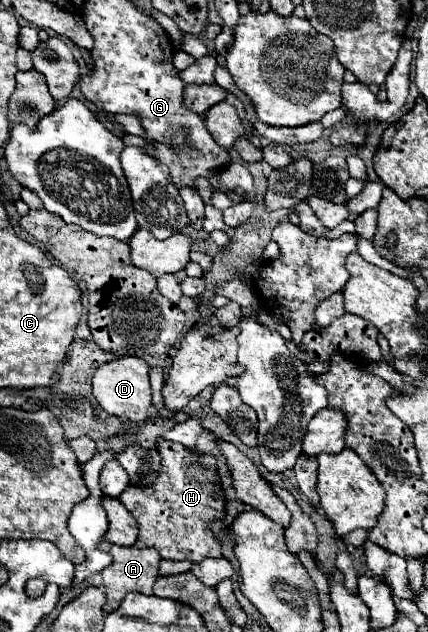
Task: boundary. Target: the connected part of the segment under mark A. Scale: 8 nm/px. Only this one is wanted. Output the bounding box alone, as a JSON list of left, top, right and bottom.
[101,541,161,613]

